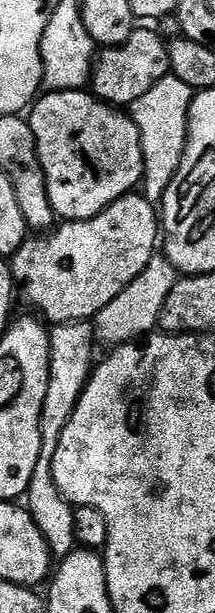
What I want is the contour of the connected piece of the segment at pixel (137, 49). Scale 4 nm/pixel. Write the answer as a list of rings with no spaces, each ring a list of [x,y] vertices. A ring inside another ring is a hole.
[[[142,25],[120,46],[107,47],[97,52],[92,72],[92,94],[104,103],[126,109],[169,74],[170,49],[167,40],[149,26]]]

